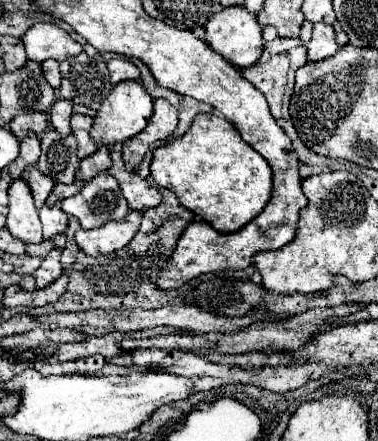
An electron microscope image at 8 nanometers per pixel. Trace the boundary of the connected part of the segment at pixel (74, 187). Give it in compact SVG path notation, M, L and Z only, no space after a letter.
M74 182L74 184L68 184L68 186L64 186L64 184L56 184L56 188L54 188L52 194L48 196L46 204L48 204L48 206L54 206L54 204L58 204L58 202L64 200L64 198L74 196L76 192L80 192L80 182Z

